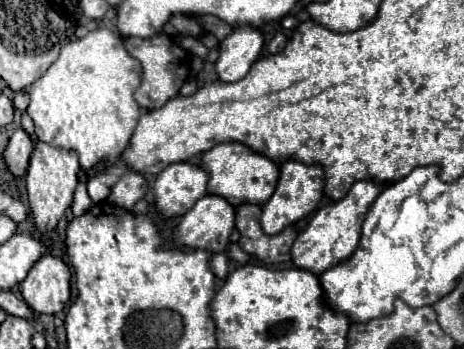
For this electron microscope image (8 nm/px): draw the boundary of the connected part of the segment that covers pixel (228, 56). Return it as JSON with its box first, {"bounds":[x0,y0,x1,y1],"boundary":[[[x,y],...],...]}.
{"bounds":[216,25,264,81],"boundary":[[[240,25],[220,43],[220,59],[216,61],[216,73],[220,81],[242,79],[252,63],[258,59],[264,47],[264,37],[258,27]]]}

